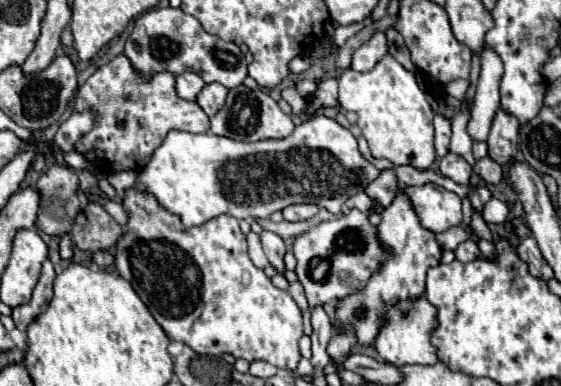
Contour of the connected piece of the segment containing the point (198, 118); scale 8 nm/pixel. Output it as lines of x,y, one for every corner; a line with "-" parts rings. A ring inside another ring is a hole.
123,53
99,67
79,89
75,111
87,111
87,107
99,111
99,123
95,123
95,127
75,143
75,151
107,175
125,169
141,171
143,163
151,159
151,151
163,143
171,129
189,133
209,131
209,117
197,101
179,99
175,77
171,73
159,71
159,75
151,75
151,79
139,79
135,67
131,67
131,61

